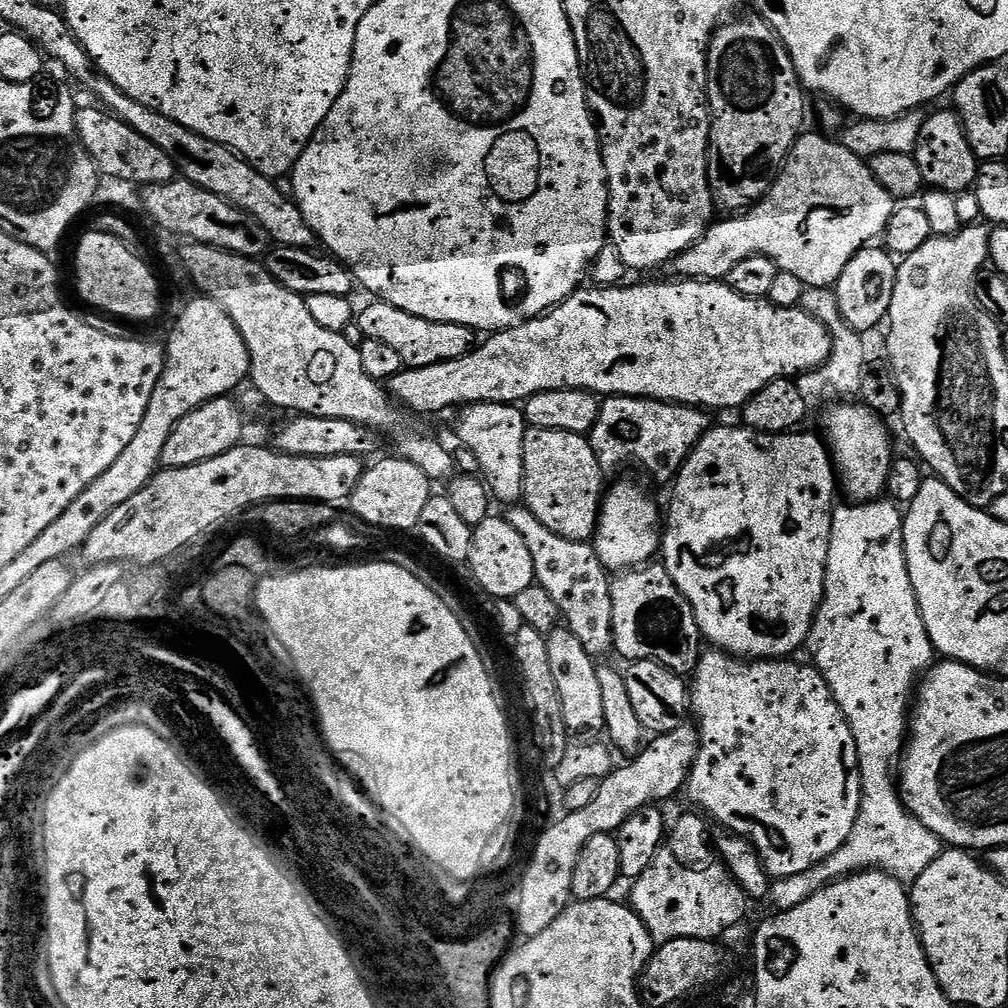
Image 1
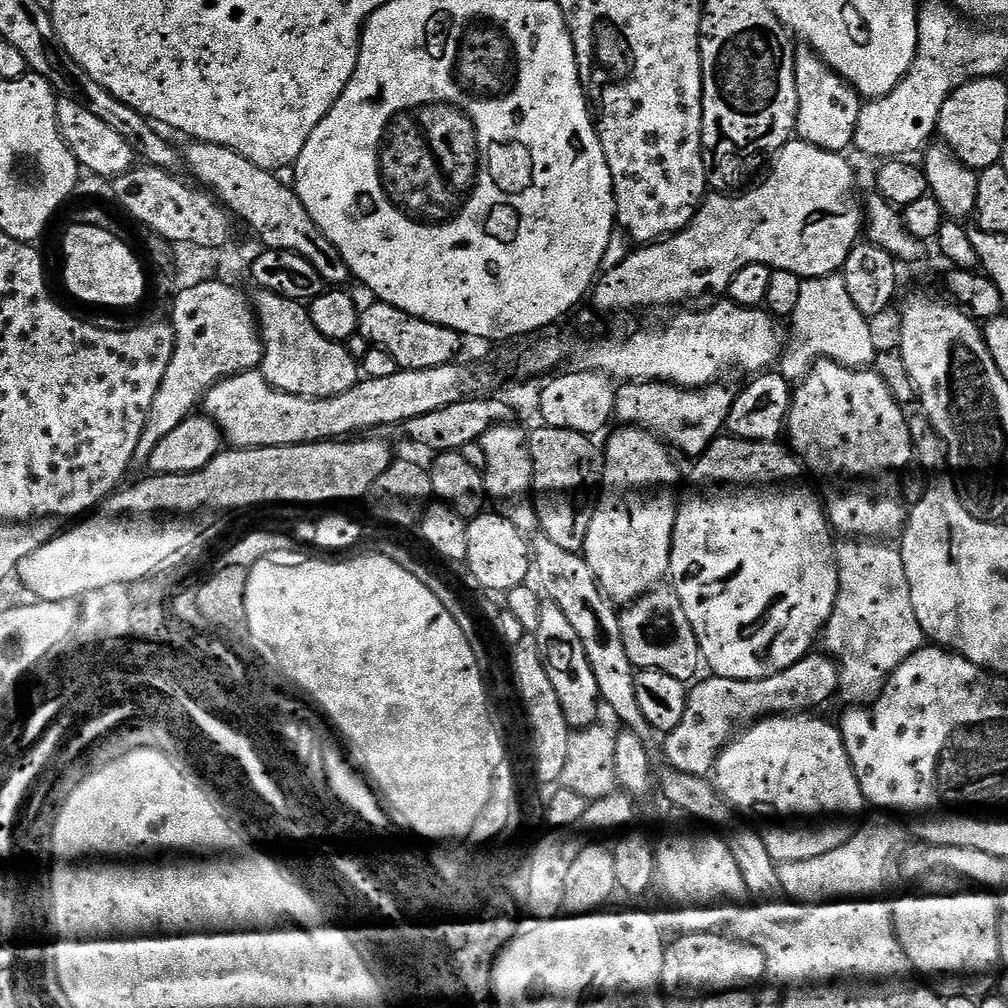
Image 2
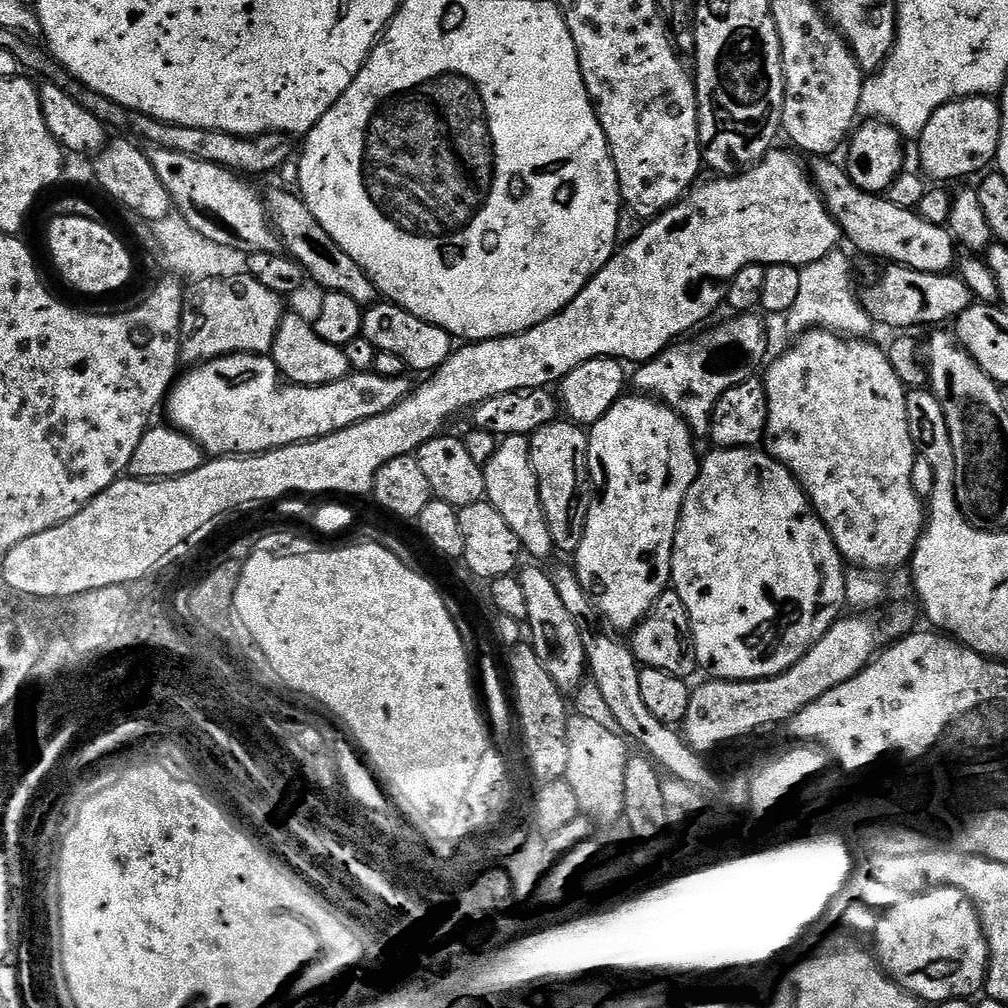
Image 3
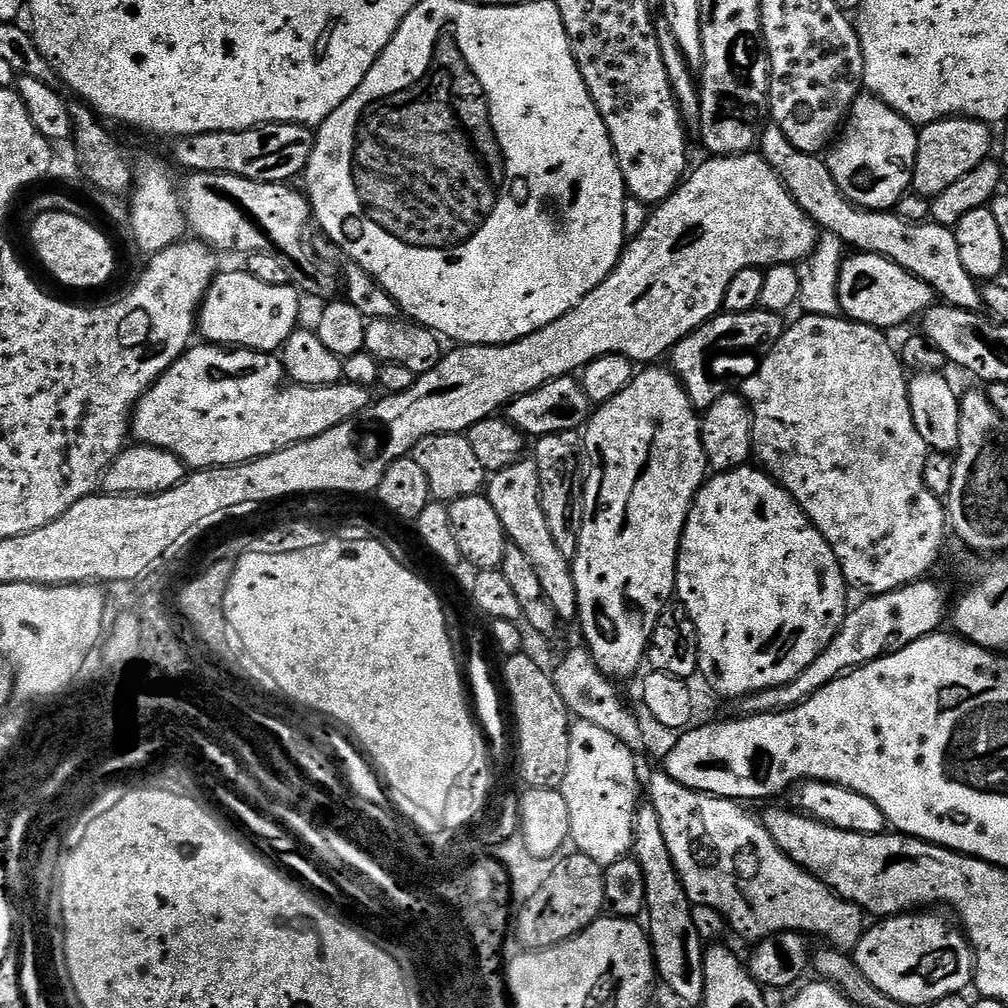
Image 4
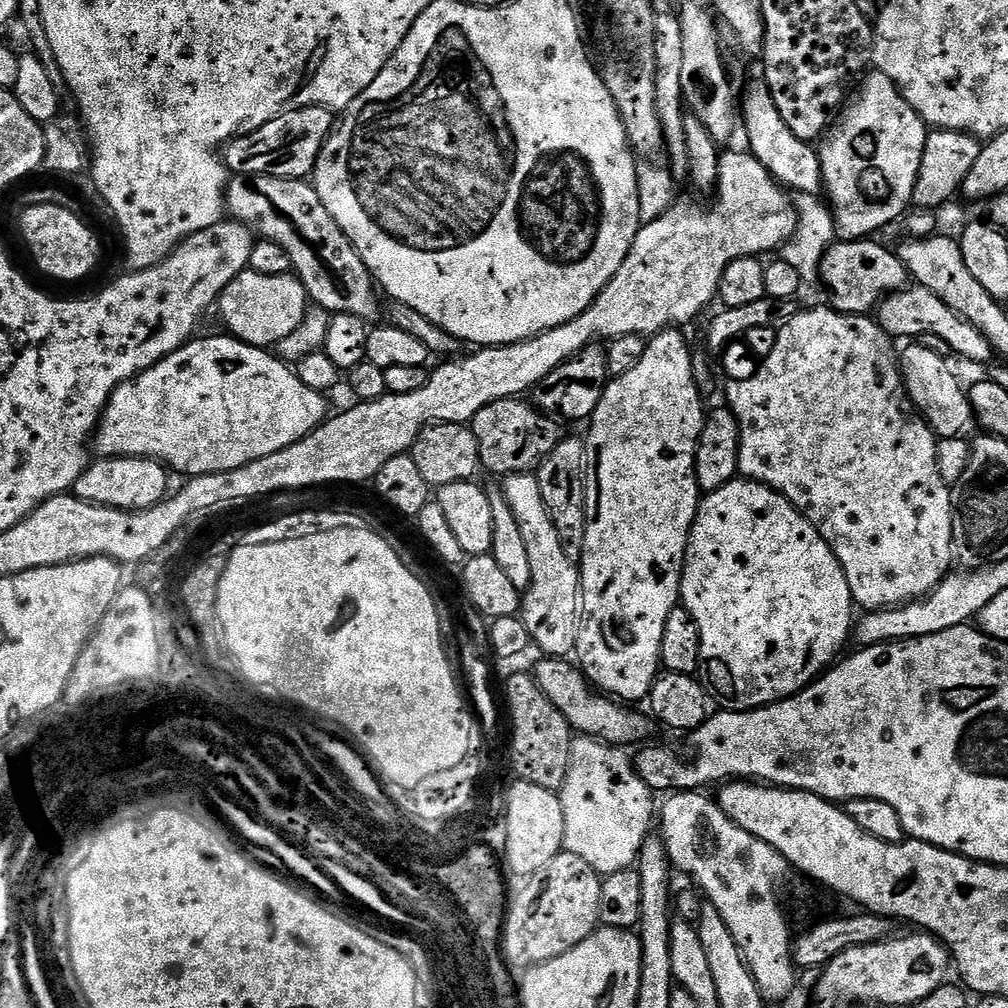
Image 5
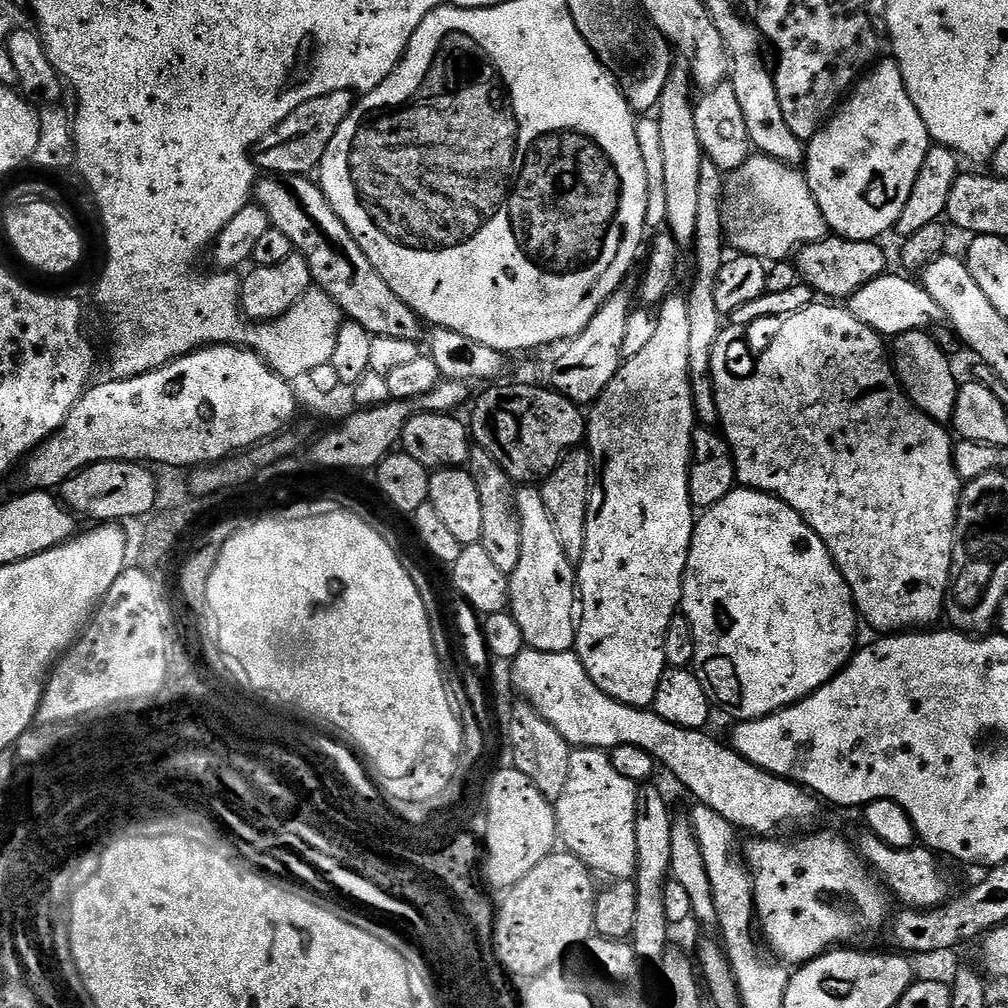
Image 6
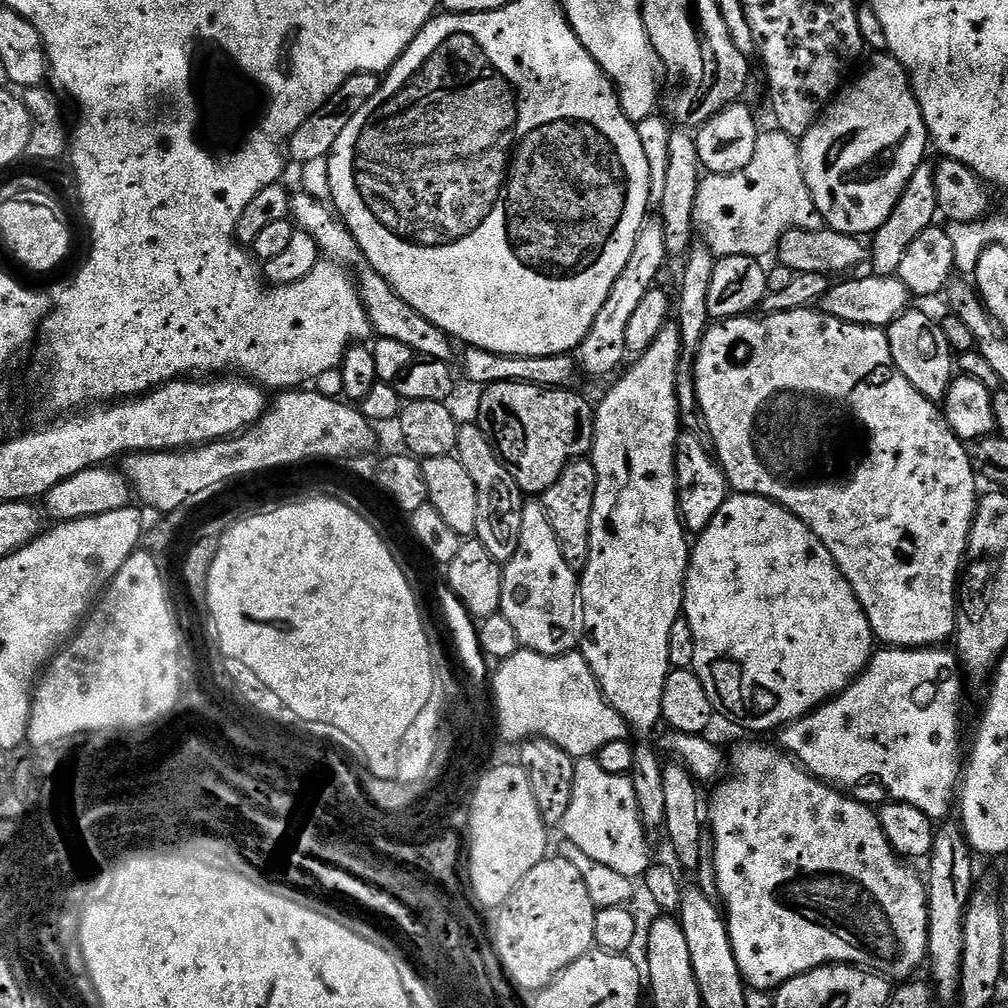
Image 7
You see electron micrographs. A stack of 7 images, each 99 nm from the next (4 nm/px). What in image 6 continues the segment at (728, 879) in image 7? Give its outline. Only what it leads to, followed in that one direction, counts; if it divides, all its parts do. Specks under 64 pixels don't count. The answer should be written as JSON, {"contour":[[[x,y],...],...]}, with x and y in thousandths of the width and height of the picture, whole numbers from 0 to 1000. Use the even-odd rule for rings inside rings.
{"contour":[[[817,825],[814,829],[798,829],[795,833],[774,833],[778,831],[750,831],[742,841],[742,851],[740,850],[740,860],[745,866],[747,895],[749,897],[749,912],[752,919],[758,924],[758,929],[762,932],[762,937],[771,944],[773,951],[782,958],[793,958],[802,955],[810,948],[815,948],[818,944],[828,941],[830,938],[841,938],[844,933],[857,933],[860,929],[865,929],[868,925],[878,924],[883,913],[881,905],[882,886],[876,876],[867,868],[861,860],[856,849],[837,829],[832,829],[829,825]]]}

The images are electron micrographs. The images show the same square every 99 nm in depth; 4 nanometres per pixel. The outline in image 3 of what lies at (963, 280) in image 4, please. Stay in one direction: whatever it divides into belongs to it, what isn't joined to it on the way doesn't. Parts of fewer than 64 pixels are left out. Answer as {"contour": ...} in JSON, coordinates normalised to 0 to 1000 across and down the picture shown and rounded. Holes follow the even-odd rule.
{"contour":[[[825,157],[805,160],[806,182],[817,198],[819,208],[833,225],[836,237],[842,238],[857,254],[870,254],[882,263],[906,266],[919,272],[940,272],[950,258],[950,243],[936,222],[919,220],[912,209],[887,204],[876,193],[852,188],[841,175],[840,166],[829,164]]]}

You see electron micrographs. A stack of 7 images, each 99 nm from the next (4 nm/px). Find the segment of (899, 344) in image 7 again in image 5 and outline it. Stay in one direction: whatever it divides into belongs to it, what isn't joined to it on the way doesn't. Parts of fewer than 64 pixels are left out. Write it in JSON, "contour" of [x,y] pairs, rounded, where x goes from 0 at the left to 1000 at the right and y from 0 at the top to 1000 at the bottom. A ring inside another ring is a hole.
{"contour":[[[905,339],[898,349],[891,353],[893,373],[897,376],[897,386],[905,396],[905,402],[917,414],[930,434],[951,433],[956,424],[965,420],[964,402],[960,400],[957,382],[952,382],[950,374],[938,354],[927,351],[927,347],[919,347],[916,339]]]}

